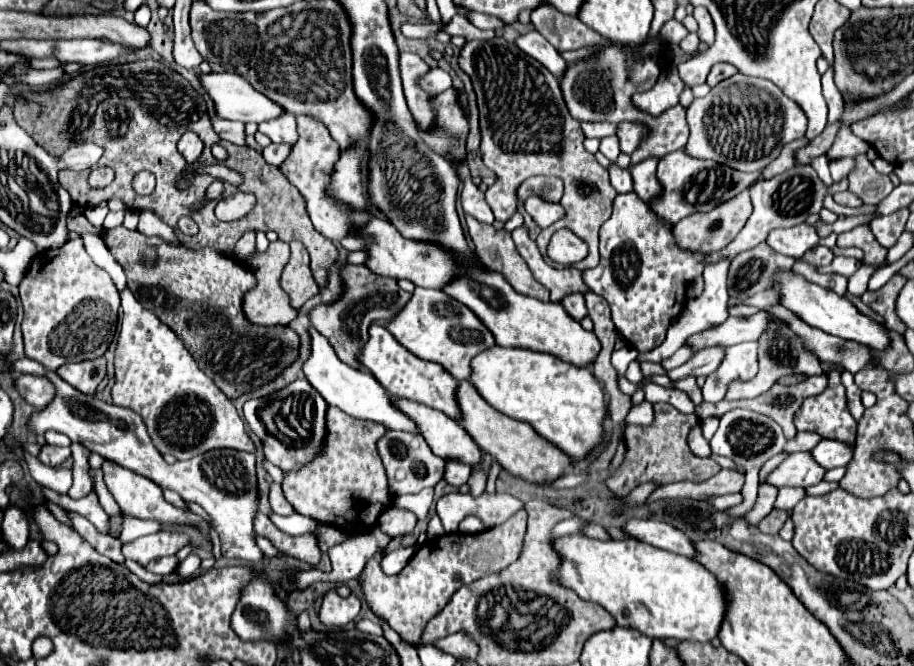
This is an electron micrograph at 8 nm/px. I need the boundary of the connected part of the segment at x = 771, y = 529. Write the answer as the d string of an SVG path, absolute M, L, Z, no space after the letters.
M773 510L771 514L767 514L759 524L757 528L763 532L763 534L777 534L781 530L781 526L785 524L785 520L789 518L789 510Z

